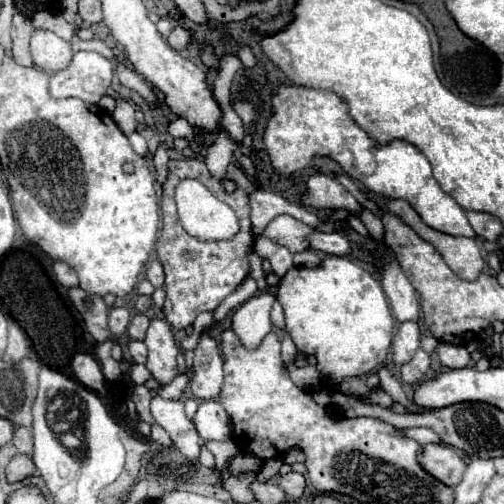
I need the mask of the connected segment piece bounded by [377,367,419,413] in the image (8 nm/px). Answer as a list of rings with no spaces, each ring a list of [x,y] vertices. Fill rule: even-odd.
[[[381,367],[381,369],[377,371],[377,375],[379,375],[379,381],[381,381],[383,391],[387,391],[387,393],[393,397],[393,401],[403,403],[411,413],[419,413],[419,409],[405,397],[405,393],[403,393],[403,389],[401,389],[401,381],[395,379],[387,367]]]

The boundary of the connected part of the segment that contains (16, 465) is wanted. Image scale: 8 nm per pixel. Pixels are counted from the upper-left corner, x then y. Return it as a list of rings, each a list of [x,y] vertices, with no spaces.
[[[19,455],[19,457],[11,459],[11,463],[9,463],[9,467],[7,467],[7,479],[9,479],[9,481],[21,481],[23,477],[33,475],[33,473],[35,473],[35,465],[33,465],[33,461],[31,461],[29,457],[25,457],[25,455]]]

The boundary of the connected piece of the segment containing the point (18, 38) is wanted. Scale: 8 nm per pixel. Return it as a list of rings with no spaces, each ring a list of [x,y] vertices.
[[[15,7],[15,15],[13,15],[13,27],[11,27],[11,37],[13,37],[13,59],[19,65],[31,67],[33,59],[29,53],[29,37],[33,33],[33,25],[31,21]]]

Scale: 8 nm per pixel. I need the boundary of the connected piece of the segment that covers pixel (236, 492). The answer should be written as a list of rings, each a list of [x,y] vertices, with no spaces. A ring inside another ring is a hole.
[[[253,471],[229,477],[227,481],[223,481],[223,489],[233,497],[233,501],[249,503],[249,501],[253,501],[253,493],[251,493],[249,485],[255,481],[255,477],[257,477],[257,473],[253,473]]]

